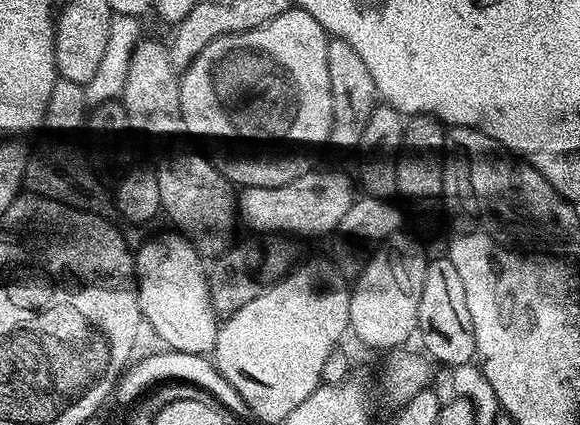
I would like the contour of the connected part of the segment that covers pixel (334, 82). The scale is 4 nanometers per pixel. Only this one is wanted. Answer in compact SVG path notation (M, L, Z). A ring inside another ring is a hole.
M329 38L326 49L326 65L330 65L330 97L332 98L331 146L348 151L359 148L362 133L370 113L378 106L378 96L374 77L370 77L370 68L362 61L358 49L341 39Z

